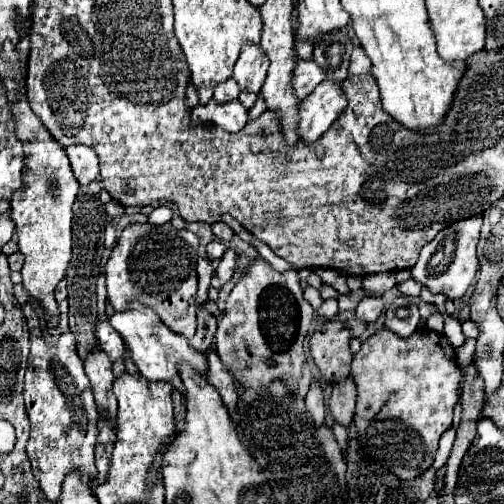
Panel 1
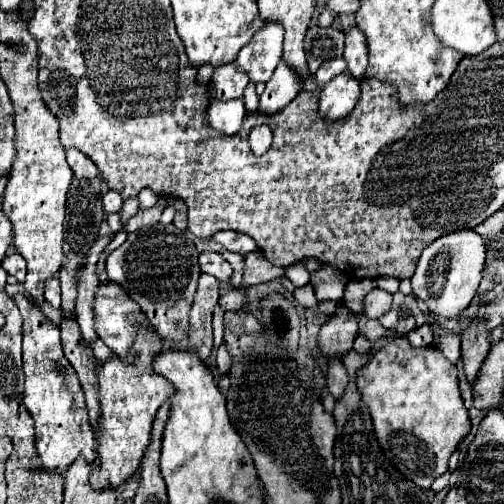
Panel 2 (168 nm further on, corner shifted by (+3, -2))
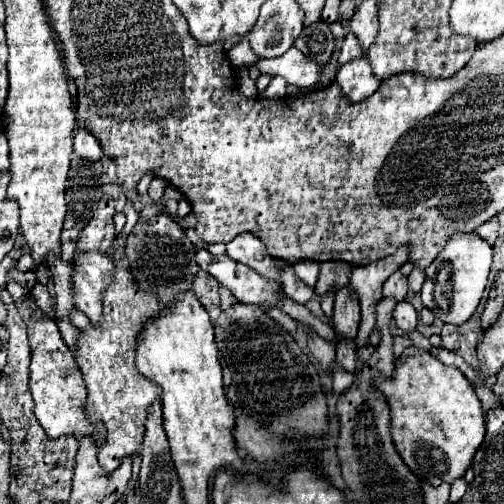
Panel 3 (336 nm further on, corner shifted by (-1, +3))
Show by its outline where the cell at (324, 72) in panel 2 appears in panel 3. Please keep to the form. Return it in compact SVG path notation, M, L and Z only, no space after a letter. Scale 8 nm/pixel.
M348 32L346 38L344 38L344 44L342 44L342 50L340 50L340 54L338 54L336 64L338 64L338 66L344 66L344 64L348 64L348 62L352 62L352 60L356 60L356 58L360 58L360 56L362 56L362 50L360 50L358 40L354 38L352 32Z

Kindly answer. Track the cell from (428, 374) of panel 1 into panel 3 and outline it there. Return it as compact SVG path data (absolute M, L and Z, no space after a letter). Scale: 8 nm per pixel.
M408 346L390 378L376 376L376 388L390 404L392 440L404 464L432 486L464 476L486 432L482 406L468 378L458 368L438 362L430 352Z

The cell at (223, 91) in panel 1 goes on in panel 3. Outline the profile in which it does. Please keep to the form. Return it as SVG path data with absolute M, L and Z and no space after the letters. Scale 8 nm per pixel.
M290 48L286 54L278 58L260 58L258 62L250 64L248 68L258 68L260 74L278 74L290 86L296 88L312 88L320 80L320 66L304 56L298 48Z

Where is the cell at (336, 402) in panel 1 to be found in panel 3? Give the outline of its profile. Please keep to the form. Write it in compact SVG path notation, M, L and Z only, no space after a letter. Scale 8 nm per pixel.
M340 340L336 346L336 364L346 372L356 372L356 346L354 340Z

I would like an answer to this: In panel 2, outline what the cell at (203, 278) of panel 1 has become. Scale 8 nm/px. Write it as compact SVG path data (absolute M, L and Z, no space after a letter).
M202 273L190 311L190 349L208 361L212 351L212 311L220 299L216 277Z

